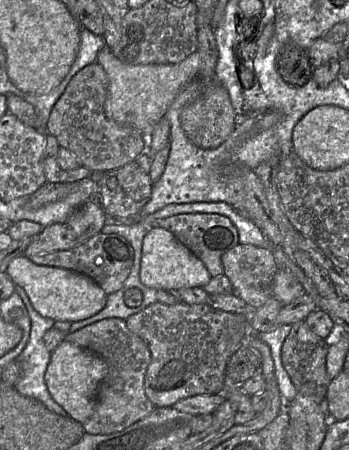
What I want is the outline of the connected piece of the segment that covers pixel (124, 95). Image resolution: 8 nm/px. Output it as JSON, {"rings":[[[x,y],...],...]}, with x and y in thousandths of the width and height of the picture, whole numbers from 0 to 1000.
{"rings":[[[301,100],[281,118],[275,138],[298,151],[312,178],[298,229],[307,262],[381,282],[427,304],[519,196],[564,167],[573,129],[567,113],[556,113],[507,140],[372,144],[341,133]]]}

